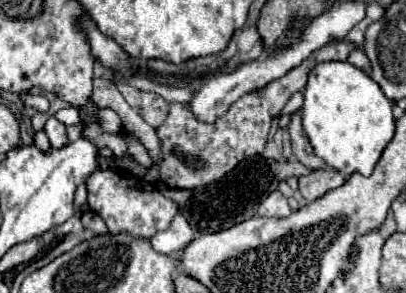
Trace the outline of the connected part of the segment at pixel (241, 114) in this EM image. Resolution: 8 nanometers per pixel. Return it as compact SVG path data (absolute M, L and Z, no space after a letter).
M335 39L323 45L323 49L311 53L311 57L307 57L299 67L291 69L287 75L267 83L257 91L243 95L239 101L235 101L229 107L229 111L217 123L211 125L199 123L193 117L193 113L181 103L171 103L167 121L159 129L155 129L161 141L161 161L159 161L161 181L171 189L197 189L221 179L231 169L235 169L235 165L241 163L243 159L263 153L273 117L279 115L279 111L285 107L285 103L295 91L305 89L307 75L315 67L315 63L345 61L349 53L355 49L357 45L347 39Z

